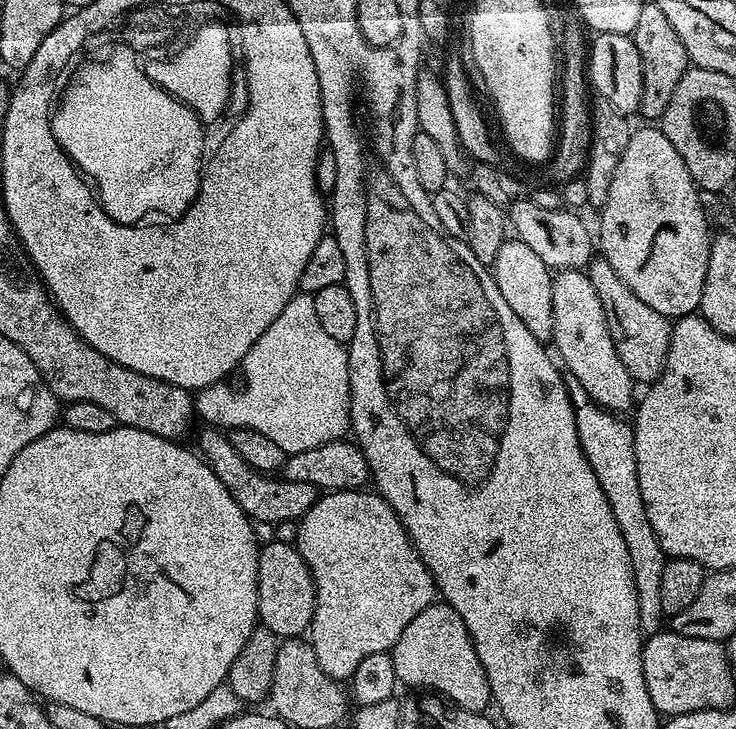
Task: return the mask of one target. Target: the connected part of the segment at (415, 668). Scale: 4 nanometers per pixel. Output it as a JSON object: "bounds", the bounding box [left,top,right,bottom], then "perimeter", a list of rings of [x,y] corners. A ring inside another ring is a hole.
{"bounds":[392,602,492,712],"perimeter":[[[434,602],[398,638],[398,642],[392,649],[392,661],[394,662],[394,674],[401,685],[409,684],[412,690],[427,690],[432,694],[439,694],[443,699],[453,703],[457,708],[465,708],[471,712],[484,712],[492,704],[492,691],[490,682],[482,670],[482,662],[478,662],[478,654],[470,634],[466,630],[466,622],[450,605],[443,602]]]}

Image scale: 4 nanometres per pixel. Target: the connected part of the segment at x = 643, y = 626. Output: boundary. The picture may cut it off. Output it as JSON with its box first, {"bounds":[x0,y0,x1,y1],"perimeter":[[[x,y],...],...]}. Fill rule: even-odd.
{"bounds":[566,376,668,635],"perimeter":[[[568,376],[566,383],[575,410],[580,445],[610,502],[611,513],[618,522],[622,538],[626,541],[627,553],[630,554],[638,598],[640,629],[645,635],[652,635],[661,631],[665,619],[661,602],[661,584],[662,570],[665,569],[668,558],[658,542],[657,535],[654,534],[654,528],[650,525],[645,504],[642,502],[641,487],[638,484],[637,456],[634,454],[633,425],[594,403],[578,378]]]}

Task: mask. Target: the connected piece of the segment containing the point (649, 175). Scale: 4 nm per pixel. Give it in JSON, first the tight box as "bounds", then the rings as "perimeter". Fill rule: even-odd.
{"bounds":[598,127,714,318],"perimeter":[[[637,127],[630,142],[626,142],[622,162],[618,162],[618,170],[614,170],[614,182],[610,182],[610,195],[599,209],[598,248],[604,251],[601,252],[603,259],[614,266],[618,278],[622,278],[646,306],[669,318],[690,316],[699,309],[702,286],[706,282],[706,266],[714,239],[713,233],[708,233],[710,217],[700,201],[701,189],[690,178],[686,162],[682,162],[682,154],[674,150],[670,138],[666,138],[659,127],[644,127],[648,128]]]}

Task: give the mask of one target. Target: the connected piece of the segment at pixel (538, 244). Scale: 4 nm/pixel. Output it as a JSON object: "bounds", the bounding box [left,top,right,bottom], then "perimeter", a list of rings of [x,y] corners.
{"bounds":[510,198,594,270],"perimeter":[[[524,198],[511,205],[510,228],[515,239],[526,242],[542,262],[553,270],[566,268],[583,269],[588,261],[594,256],[594,236],[588,233],[588,228],[579,220],[577,213],[572,210],[565,210],[563,207],[558,210],[546,210],[538,206],[531,198]]]}

